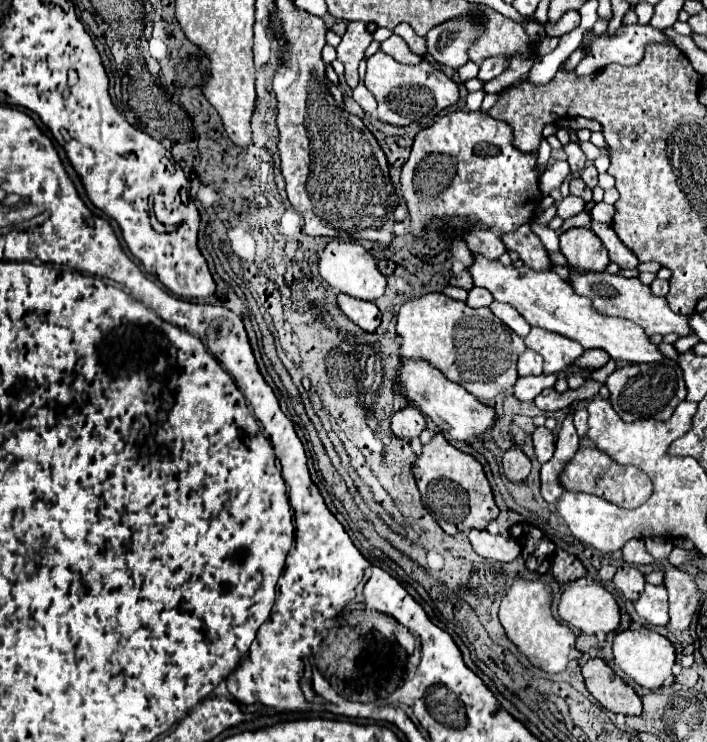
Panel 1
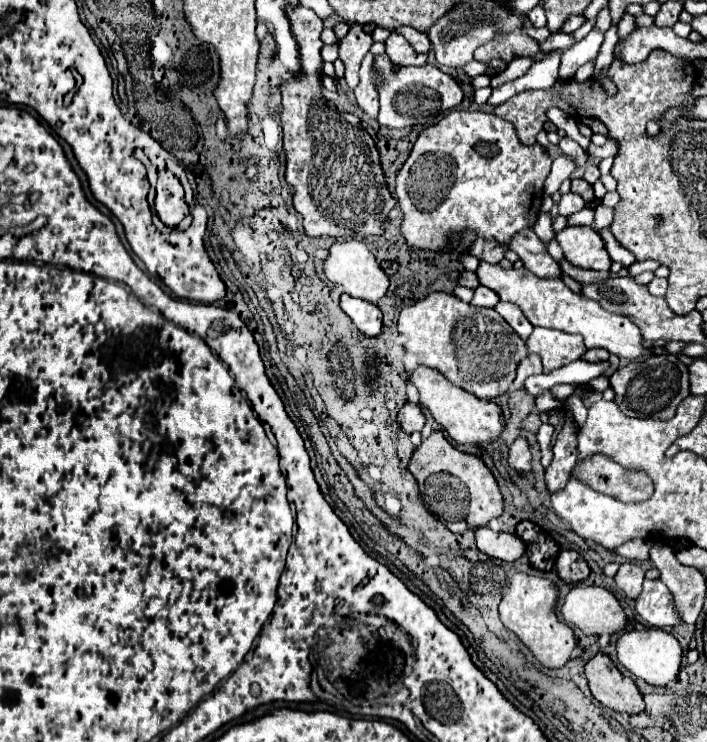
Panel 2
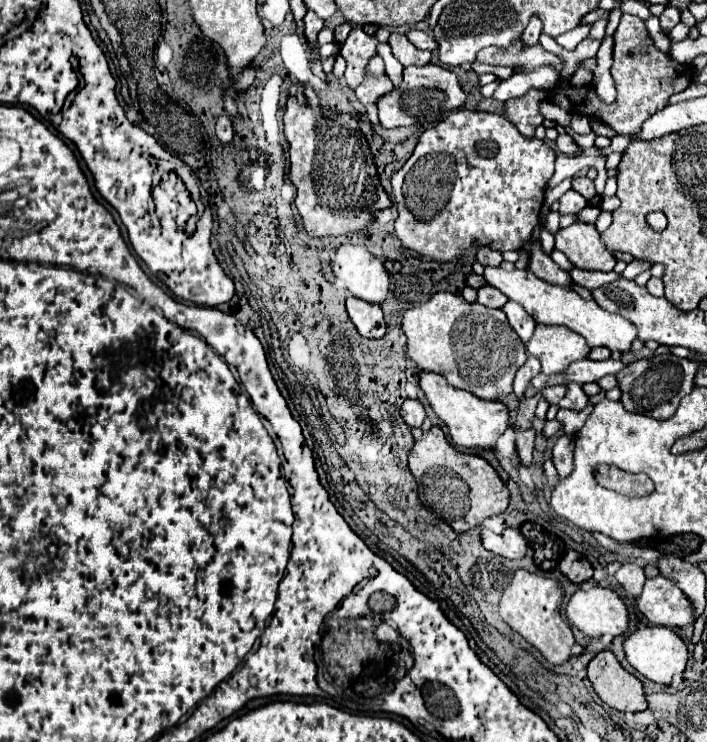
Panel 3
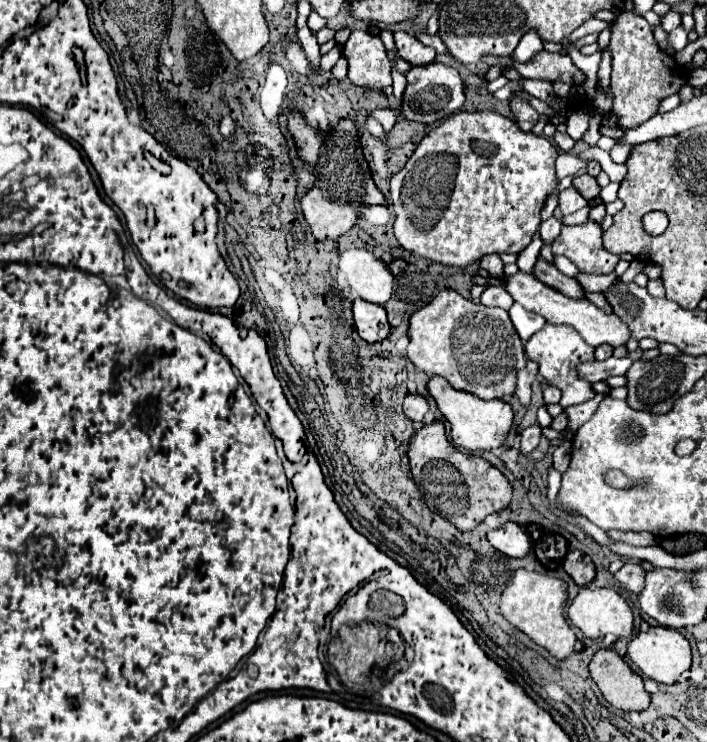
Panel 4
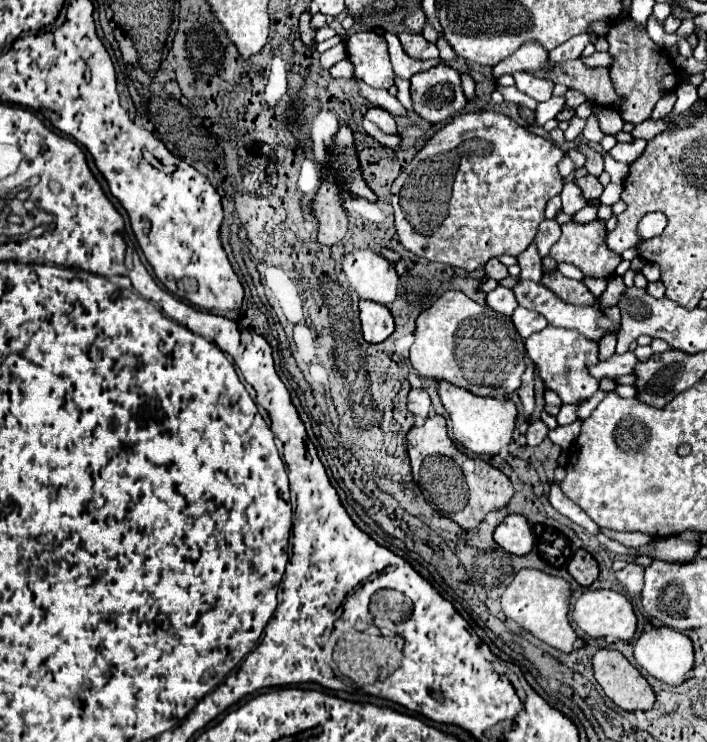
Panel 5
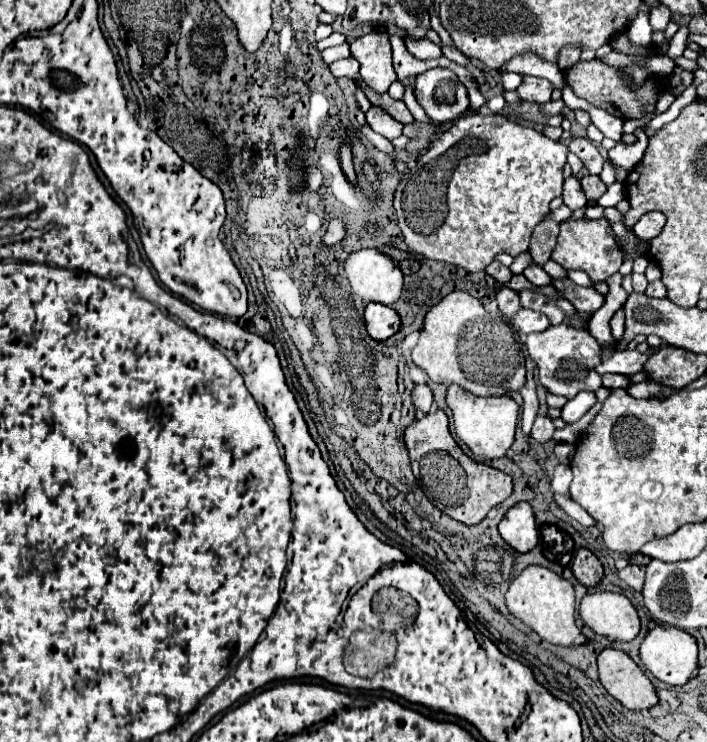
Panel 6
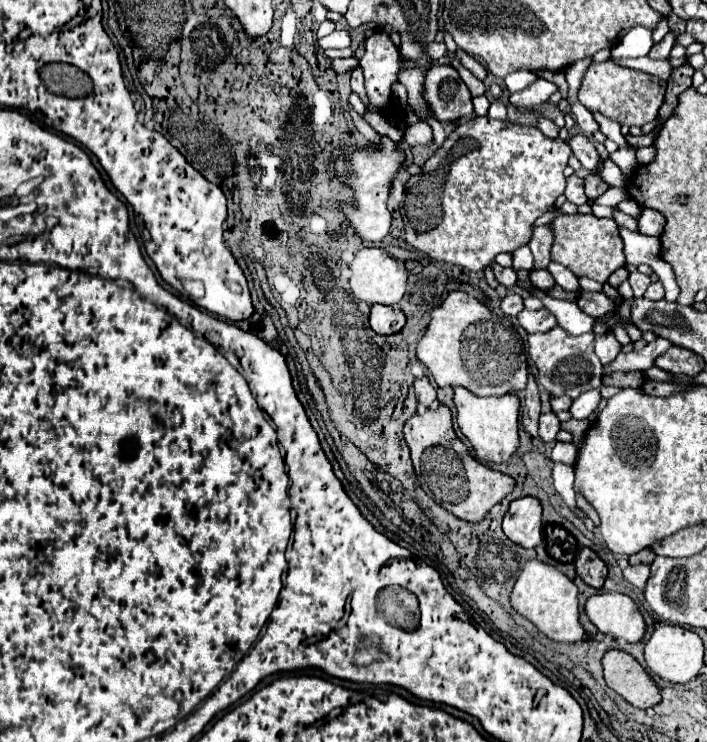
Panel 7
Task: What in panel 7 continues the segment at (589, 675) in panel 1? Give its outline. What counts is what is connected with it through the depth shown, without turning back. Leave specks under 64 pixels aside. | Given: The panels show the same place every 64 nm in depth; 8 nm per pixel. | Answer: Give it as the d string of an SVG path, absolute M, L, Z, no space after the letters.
M608 650L604 654L602 668L606 686L634 708L646 710L662 700L660 688L630 654L622 650Z

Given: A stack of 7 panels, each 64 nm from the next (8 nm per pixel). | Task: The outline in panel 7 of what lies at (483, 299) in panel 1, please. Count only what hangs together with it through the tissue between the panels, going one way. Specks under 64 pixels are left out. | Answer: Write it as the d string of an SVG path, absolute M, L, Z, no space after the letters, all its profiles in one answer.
M506 294L506 296L502 298L502 302L500 302L500 308L502 308L502 312L504 312L506 316L516 316L516 314L524 308L522 296L520 296L520 294Z

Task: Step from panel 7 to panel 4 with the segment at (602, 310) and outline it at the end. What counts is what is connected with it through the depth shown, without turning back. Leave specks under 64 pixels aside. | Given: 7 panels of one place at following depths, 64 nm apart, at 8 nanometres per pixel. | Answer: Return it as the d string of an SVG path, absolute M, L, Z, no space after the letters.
M538 256L538 262L534 264L534 276L540 282L564 292L570 298L584 298L584 292L582 292L580 284L576 282L576 278L562 274L552 262L546 262L542 256Z

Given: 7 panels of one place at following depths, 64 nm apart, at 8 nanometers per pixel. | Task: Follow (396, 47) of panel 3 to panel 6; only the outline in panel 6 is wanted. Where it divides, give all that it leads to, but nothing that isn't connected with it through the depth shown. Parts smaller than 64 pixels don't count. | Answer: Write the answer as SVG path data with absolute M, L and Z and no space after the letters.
M404 36L404 44L408 48L408 52L420 60L426 60L426 58L438 58L442 56L442 50L440 46L430 40L412 40L410 36Z

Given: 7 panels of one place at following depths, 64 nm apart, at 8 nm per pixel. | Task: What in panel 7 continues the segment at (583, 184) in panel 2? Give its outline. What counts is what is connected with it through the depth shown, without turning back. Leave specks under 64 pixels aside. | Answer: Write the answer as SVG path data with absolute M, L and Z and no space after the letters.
M590 174L584 178L584 190L590 202L594 202L598 196L602 196L608 190L608 184L598 176L598 174Z

